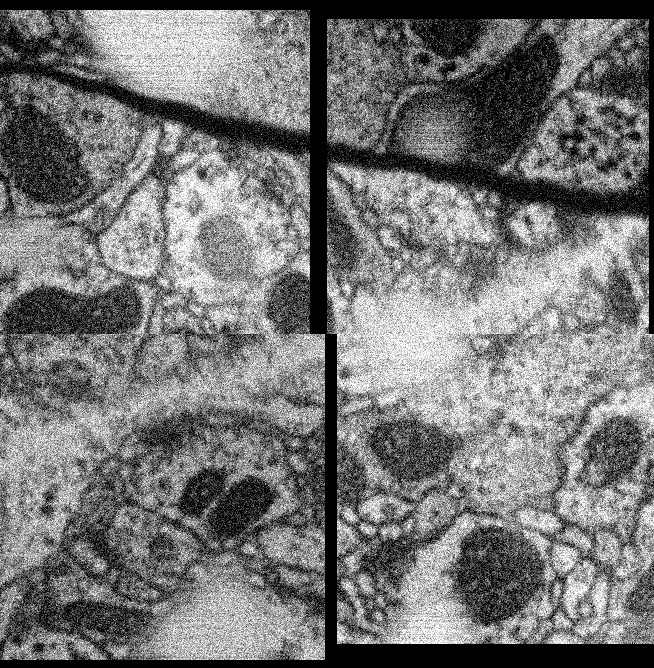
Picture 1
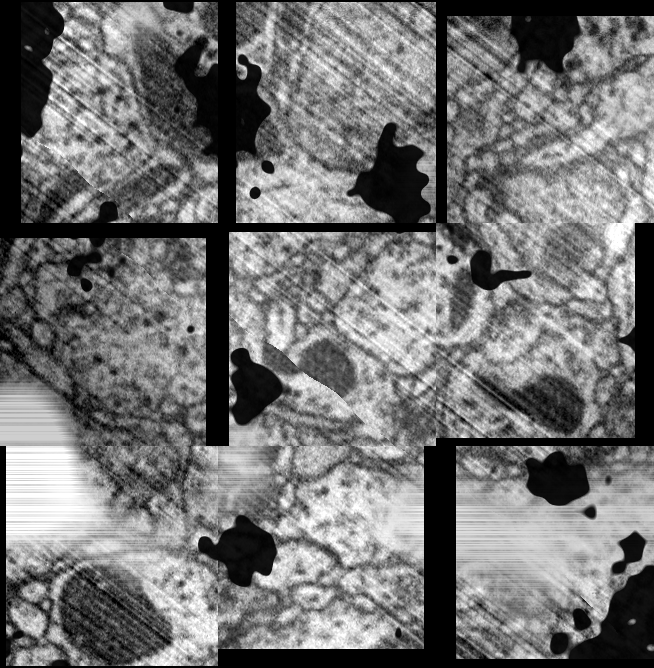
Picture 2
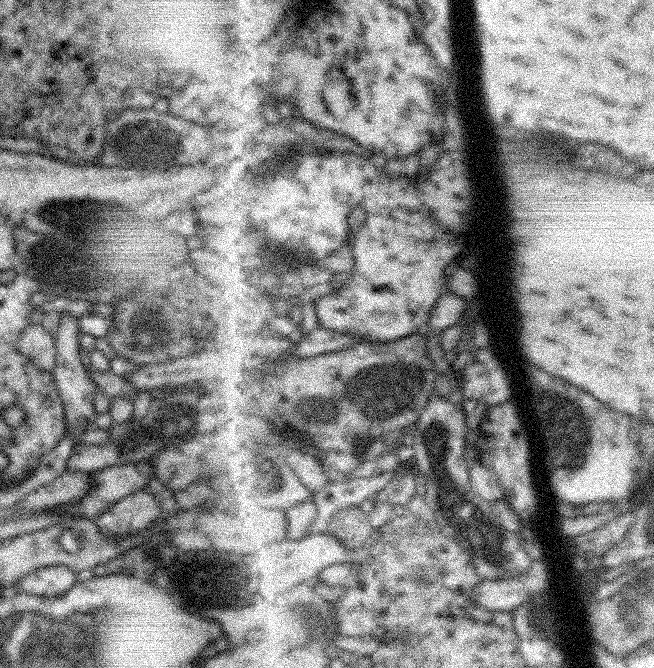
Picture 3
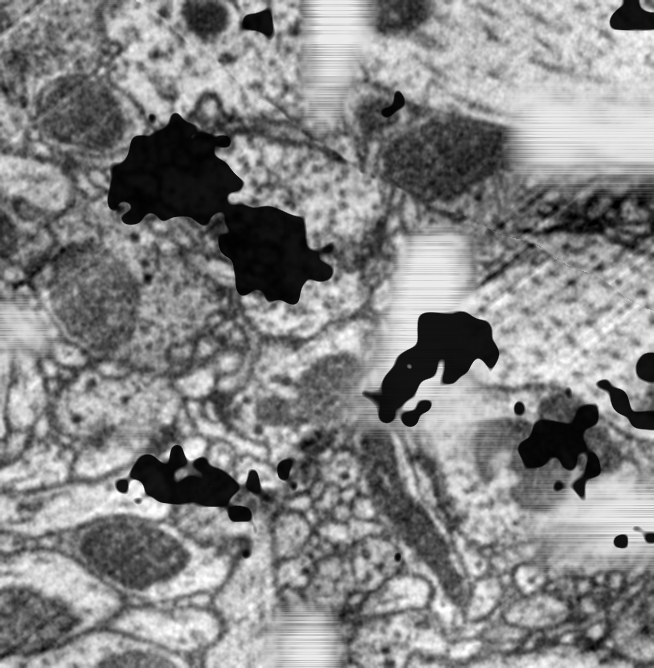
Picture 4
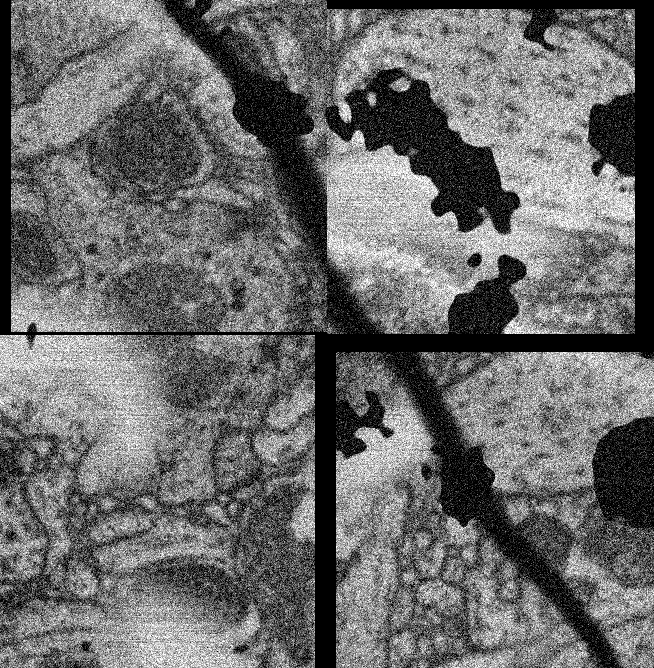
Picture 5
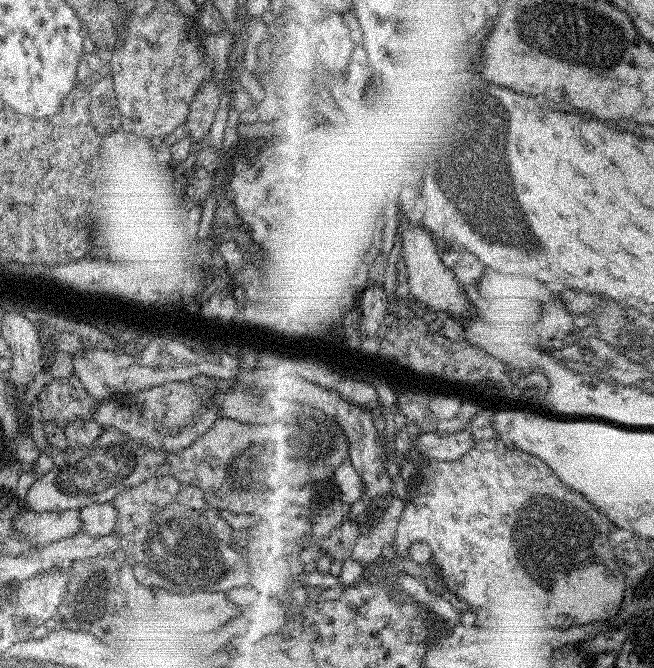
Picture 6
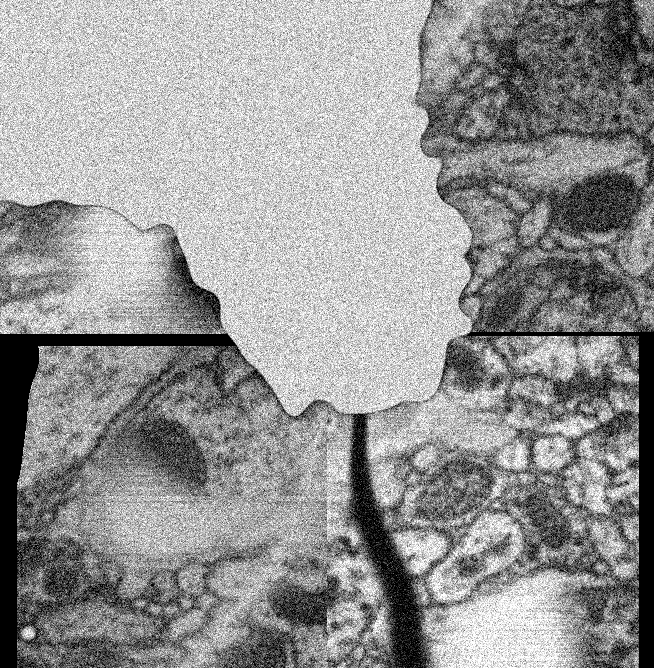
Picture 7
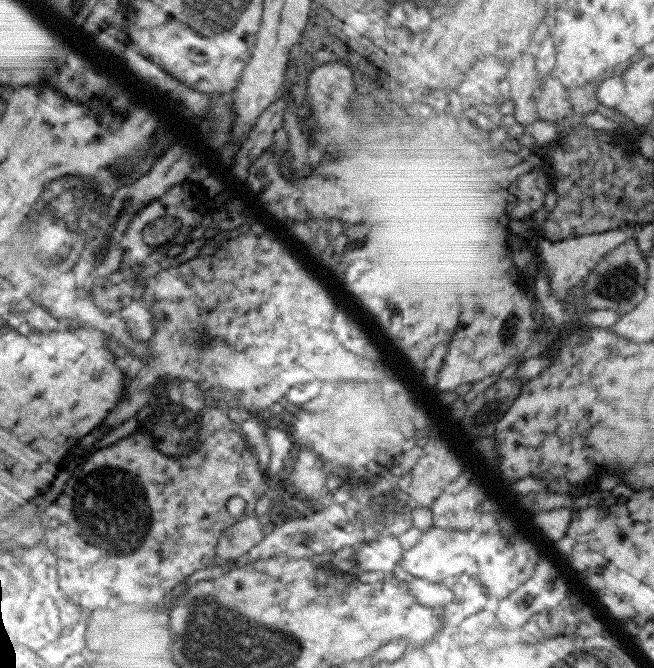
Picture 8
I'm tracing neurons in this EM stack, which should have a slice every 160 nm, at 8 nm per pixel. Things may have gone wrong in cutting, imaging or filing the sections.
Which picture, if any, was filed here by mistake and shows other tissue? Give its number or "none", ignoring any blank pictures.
none

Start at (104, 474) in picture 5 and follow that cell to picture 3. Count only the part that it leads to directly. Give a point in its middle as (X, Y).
(77, 391)

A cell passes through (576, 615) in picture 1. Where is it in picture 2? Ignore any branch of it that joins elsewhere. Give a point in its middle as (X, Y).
(29, 620)

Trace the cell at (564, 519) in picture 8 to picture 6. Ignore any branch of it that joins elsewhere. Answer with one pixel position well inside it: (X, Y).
(43, 529)

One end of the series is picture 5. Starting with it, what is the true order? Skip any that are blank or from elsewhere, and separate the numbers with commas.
5, 4, 3, 6, 7, 8, 2, 1

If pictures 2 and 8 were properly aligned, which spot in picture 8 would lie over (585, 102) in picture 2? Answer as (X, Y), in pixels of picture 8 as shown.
(588, 97)

